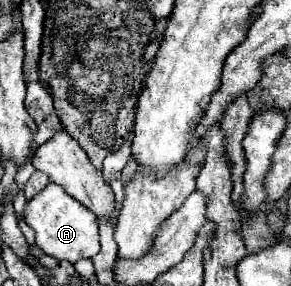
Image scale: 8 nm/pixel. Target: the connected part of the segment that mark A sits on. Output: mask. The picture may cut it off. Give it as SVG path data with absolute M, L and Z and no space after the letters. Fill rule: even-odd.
M49 184L35 198L25 204L25 222L35 230L35 244L57 260L69 260L75 264L81 258L93 258L99 252L99 224L95 214L83 208L75 198L63 192L61 186Z

